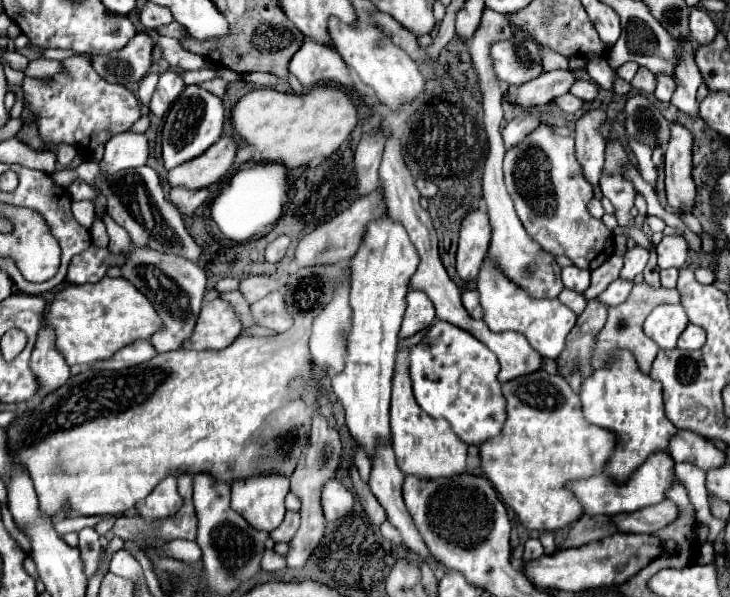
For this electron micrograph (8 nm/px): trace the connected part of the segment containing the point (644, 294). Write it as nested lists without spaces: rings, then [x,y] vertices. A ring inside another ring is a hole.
[[[644,282],[642,284],[636,284],[630,292],[630,298],[626,302],[622,302],[620,306],[614,306],[608,310],[608,322],[606,326],[600,330],[600,334],[596,336],[596,348],[594,348],[594,360],[592,360],[592,366],[594,368],[604,368],[610,364],[612,356],[616,350],[624,348],[624,350],[630,350],[636,358],[636,364],[638,368],[644,372],[644,374],[650,374],[650,366],[658,354],[658,346],[646,338],[646,334],[642,332],[642,324],[646,320],[646,316],[658,306],[658,304],[678,304],[680,302],[680,296],[678,296],[678,290],[666,290],[666,288],[650,288],[646,286]]]

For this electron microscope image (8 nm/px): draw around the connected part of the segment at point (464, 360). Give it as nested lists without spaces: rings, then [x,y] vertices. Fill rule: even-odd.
[[[448,322],[432,324],[422,342],[410,348],[410,378],[416,402],[430,418],[448,420],[454,434],[466,444],[484,442],[502,430],[506,404],[496,378],[498,370],[498,360],[480,340]]]

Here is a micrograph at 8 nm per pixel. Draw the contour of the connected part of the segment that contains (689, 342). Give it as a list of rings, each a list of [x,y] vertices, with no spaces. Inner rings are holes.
[[[688,324],[686,330],[678,338],[678,348],[682,348],[682,350],[698,350],[698,348],[704,346],[704,342],[706,342],[706,332],[700,326]]]

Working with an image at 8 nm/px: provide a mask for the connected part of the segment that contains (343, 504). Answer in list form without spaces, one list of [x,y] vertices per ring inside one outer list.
[[[330,478],[330,482],[326,482],[322,488],[322,510],[326,522],[334,522],[346,516],[352,510],[352,506],[354,506],[352,492],[348,492],[340,480]]]

